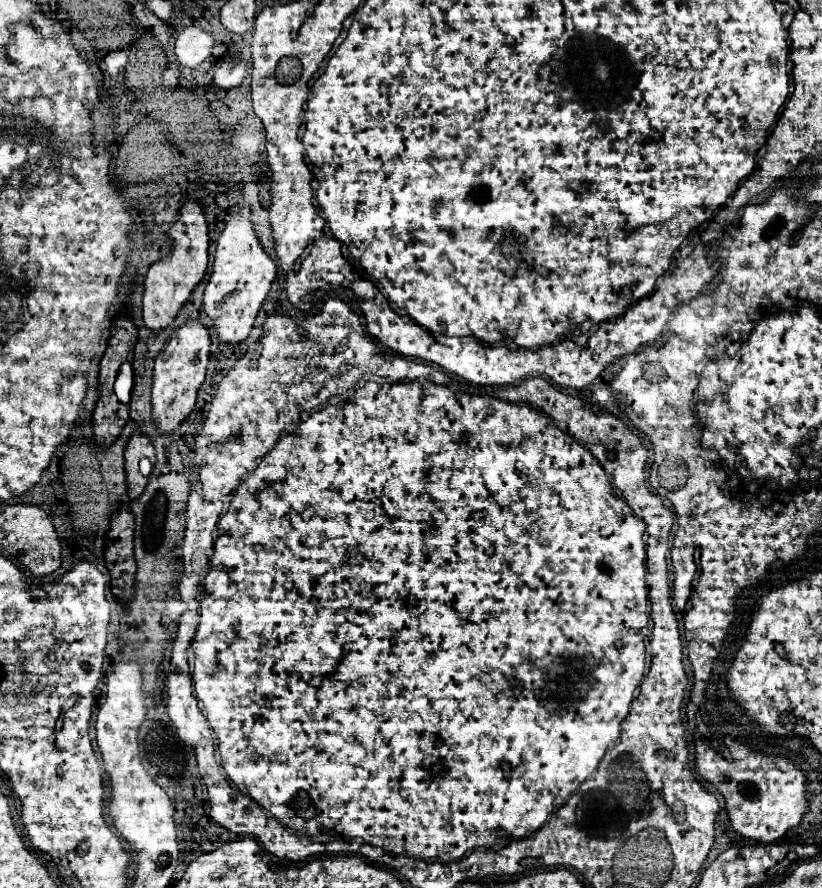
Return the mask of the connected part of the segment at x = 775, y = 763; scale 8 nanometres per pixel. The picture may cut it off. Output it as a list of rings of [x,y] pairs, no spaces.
[[[730,738],[726,744],[732,756],[730,763],[722,758],[720,752],[714,752],[711,741],[696,739],[694,744],[696,772],[724,796],[732,830],[740,836],[760,844],[770,844],[784,838],[786,832],[794,828],[806,814],[806,774],[798,770],[786,756],[768,755],[768,758],[762,758],[764,754],[752,752],[746,744],[738,744]]]

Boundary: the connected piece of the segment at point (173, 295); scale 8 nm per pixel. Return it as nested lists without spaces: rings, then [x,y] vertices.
[[[194,200],[186,202],[178,214],[176,224],[172,224],[168,238],[172,240],[174,248],[166,260],[160,260],[150,266],[146,280],[144,280],[144,326],[158,334],[164,328],[170,328],[182,306],[188,302],[192,290],[206,274],[208,264],[208,226],[204,218],[204,210]]]

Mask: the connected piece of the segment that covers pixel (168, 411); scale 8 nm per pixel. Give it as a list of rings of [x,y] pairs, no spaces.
[[[186,322],[176,330],[174,340],[160,352],[154,364],[154,384],[152,384],[152,422],[158,426],[160,434],[170,436],[180,422],[184,422],[196,404],[196,392],[204,382],[208,356],[210,356],[210,334],[200,322]]]

